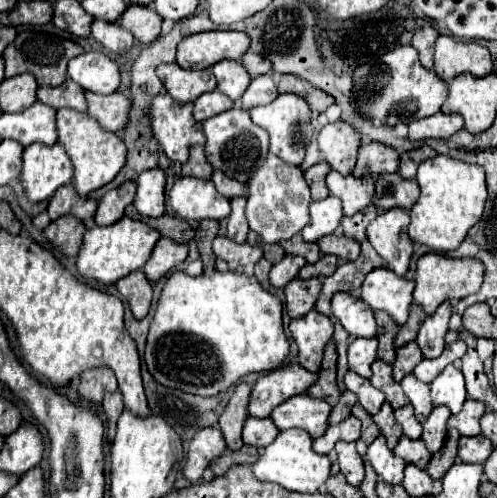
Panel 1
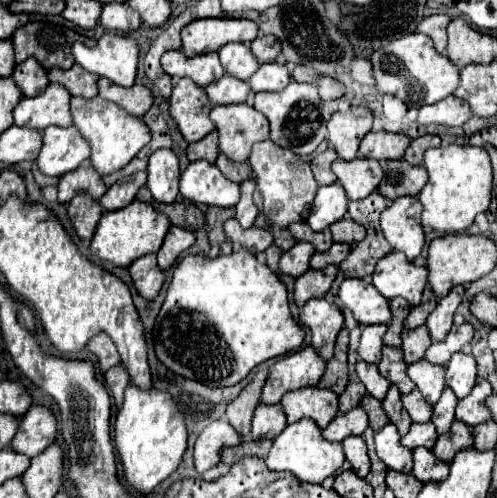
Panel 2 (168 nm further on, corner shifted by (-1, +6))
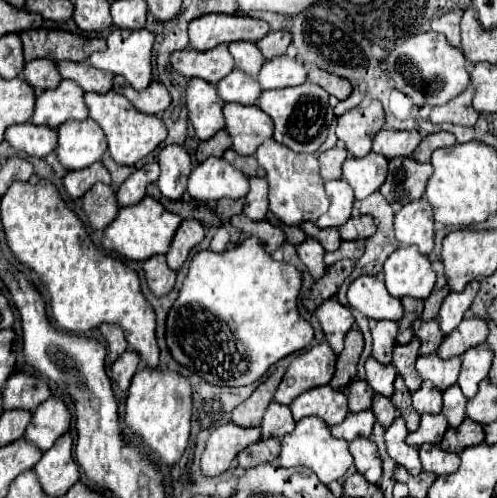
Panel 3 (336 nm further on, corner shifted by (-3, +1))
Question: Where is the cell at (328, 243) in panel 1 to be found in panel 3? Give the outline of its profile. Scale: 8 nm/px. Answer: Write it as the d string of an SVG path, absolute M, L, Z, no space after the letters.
M354 215L350 217L340 229L340 237L344 241L358 241L358 239L368 239L370 235L376 233L376 223L368 215Z

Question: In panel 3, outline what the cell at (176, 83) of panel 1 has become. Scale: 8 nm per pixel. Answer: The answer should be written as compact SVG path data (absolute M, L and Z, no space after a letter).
M218 45L204 53L198 53L190 47L184 51L174 51L170 55L170 65L174 71L178 71L188 79L198 77L214 85L234 69L234 61L228 53L228 45Z

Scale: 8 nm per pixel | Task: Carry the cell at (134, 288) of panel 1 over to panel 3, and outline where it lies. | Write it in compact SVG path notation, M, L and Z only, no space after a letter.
M154 255L154 257L146 259L142 269L146 275L148 289L152 291L154 297L162 297L162 295L170 293L170 289L174 287L174 281L176 281L176 273L166 265L164 255Z

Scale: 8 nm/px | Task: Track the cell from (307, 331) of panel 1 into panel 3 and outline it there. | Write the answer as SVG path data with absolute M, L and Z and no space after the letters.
M332 297L332 299L326 299L316 309L316 317L322 325L322 331L324 331L328 345L334 349L336 355L340 355L340 351L344 349L344 335L354 325L354 317L352 317L350 309L340 305L336 301L336 297Z

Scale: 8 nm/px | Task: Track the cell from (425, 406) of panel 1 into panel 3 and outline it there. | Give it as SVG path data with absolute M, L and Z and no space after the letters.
M428 355L428 357L418 357L416 361L416 371L422 381L428 381L436 385L438 391L446 391L450 385L456 385L458 373L460 373L460 359L438 359L438 355Z

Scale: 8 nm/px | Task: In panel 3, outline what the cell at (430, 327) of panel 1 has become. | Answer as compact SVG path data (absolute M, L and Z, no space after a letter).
M472 281L470 285L466 285L464 291L450 293L444 299L444 303L440 307L440 313L438 313L440 329L442 329L444 335L450 335L456 329L456 325L462 321L464 313L468 311L468 307L472 305L472 301L474 301L474 297L478 293L478 285L480 285L478 281Z

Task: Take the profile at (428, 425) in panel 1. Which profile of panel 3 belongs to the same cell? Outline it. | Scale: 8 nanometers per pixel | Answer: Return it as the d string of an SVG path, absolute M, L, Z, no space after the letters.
M452 385L450 389L444 391L444 407L442 407L442 415L448 419L450 427L458 427L462 423L464 409L466 409L466 397L462 395L462 391L458 389L458 385Z

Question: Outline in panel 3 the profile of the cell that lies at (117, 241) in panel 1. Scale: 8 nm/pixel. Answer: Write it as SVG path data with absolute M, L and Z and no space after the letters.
M144 197L138 205L122 207L118 211L118 217L104 229L102 247L108 253L116 253L118 257L126 261L146 261L154 255L162 255L168 251L170 241L180 227L182 219L170 211L166 211L156 199Z

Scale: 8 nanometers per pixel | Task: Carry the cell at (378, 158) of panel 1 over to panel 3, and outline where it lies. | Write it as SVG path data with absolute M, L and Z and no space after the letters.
M382 129L374 135L372 151L382 153L386 159L408 157L408 155L412 155L412 151L418 147L420 141L422 139L420 139L418 131L386 131L386 129Z

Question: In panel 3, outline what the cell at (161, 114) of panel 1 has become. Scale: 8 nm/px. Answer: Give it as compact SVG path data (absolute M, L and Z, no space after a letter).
M190 79L186 87L186 109L194 133L200 141L214 137L224 127L222 115L224 103L220 101L216 87L204 79Z

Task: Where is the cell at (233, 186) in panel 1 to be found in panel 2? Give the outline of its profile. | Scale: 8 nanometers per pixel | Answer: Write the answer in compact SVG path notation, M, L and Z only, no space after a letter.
M220 154L216 160L216 166L220 168L220 172L224 172L224 176L232 178L238 184L244 182L246 178L250 178L250 164L248 162L232 162L224 154Z

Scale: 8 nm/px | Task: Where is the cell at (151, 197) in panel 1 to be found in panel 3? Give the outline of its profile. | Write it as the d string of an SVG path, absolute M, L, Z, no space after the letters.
M166 145L158 155L158 165L160 165L158 177L160 193L170 201L182 199L186 191L186 179L192 169L192 161L186 149L180 145Z

